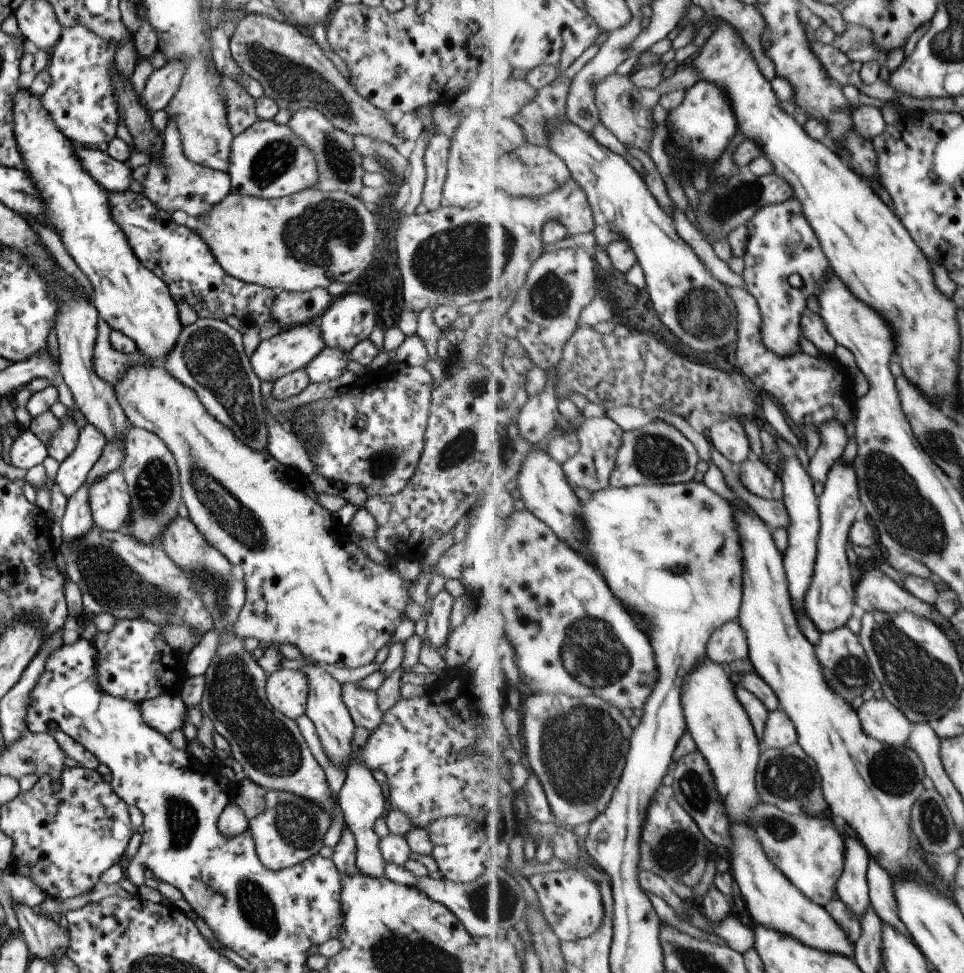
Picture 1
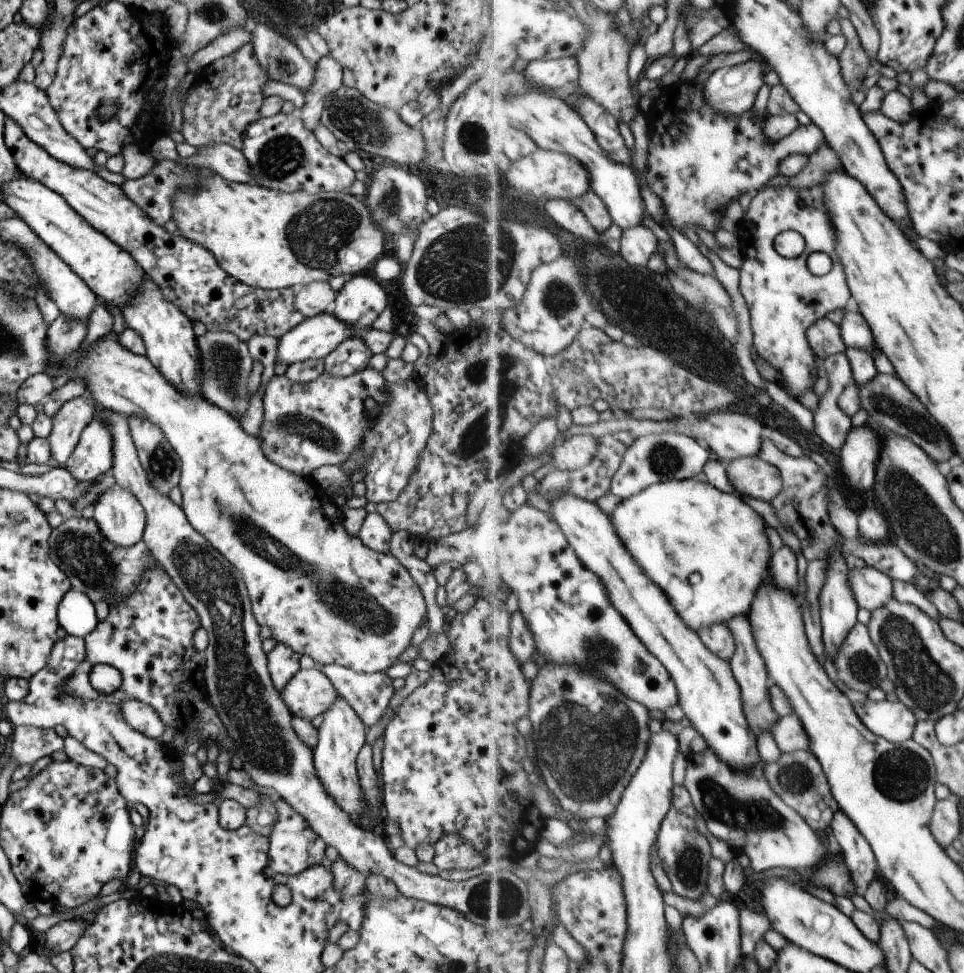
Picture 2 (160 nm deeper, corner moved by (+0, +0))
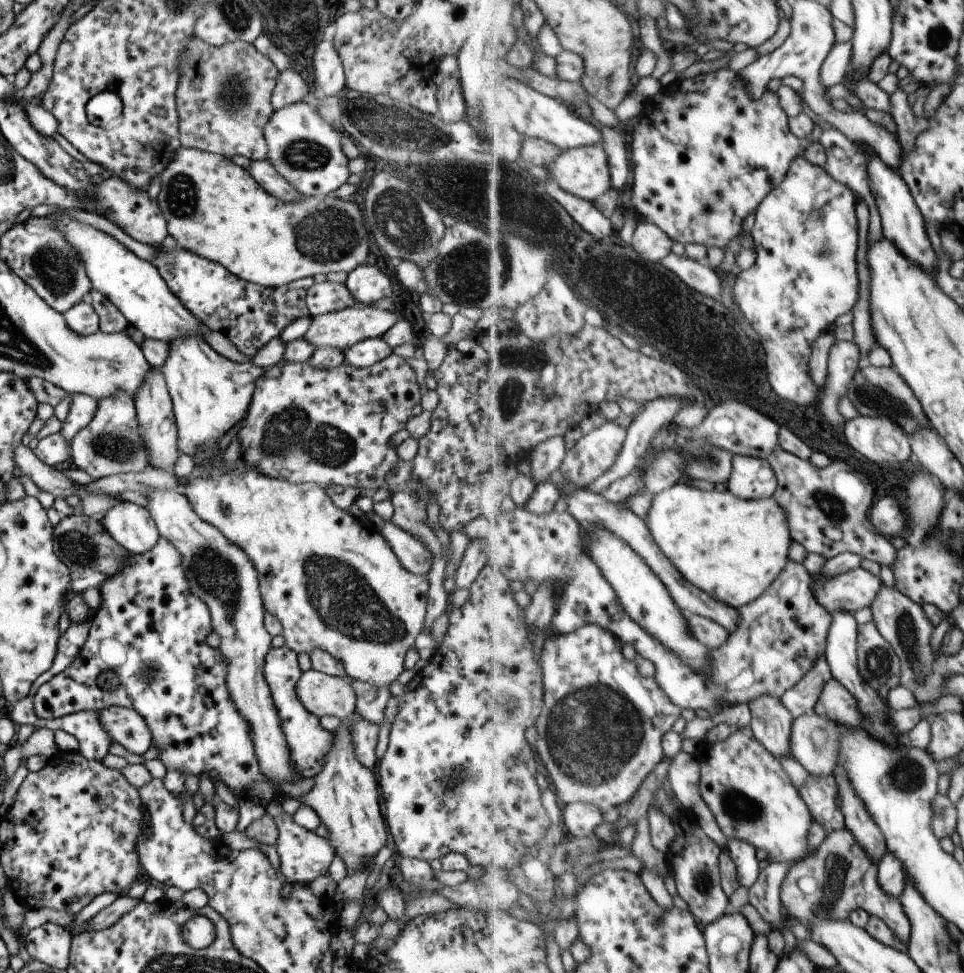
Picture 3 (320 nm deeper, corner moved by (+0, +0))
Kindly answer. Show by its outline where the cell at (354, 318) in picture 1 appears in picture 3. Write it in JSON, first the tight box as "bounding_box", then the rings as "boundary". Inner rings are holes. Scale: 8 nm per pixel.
{"bounding_box":[344,264,391,305],"boundary":[[[360,264],[346,273],[344,285],[356,303],[367,305],[391,294],[391,280],[372,264]]]}

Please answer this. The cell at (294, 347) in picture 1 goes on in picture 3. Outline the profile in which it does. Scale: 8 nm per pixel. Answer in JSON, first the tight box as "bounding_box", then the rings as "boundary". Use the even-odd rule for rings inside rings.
{"bounding_box":[303,303,400,350],"boundary":[[[355,303],[355,306],[347,307],[337,312],[312,317],[311,325],[303,335],[303,338],[308,340],[315,348],[335,347],[336,349],[344,350],[355,343],[381,337],[399,319],[400,314],[395,310],[389,311]]]}

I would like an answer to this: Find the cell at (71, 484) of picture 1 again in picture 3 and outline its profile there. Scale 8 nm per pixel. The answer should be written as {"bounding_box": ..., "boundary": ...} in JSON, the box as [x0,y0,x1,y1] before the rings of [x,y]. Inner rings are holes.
{"bounding_box":[70,391,148,479],"boundary":[[[115,391],[104,399],[96,400],[96,409],[91,420],[70,440],[70,458],[77,469],[84,470],[94,479],[121,473],[138,473],[148,466],[146,446],[138,435],[134,399],[131,395],[128,395],[125,391]]]}

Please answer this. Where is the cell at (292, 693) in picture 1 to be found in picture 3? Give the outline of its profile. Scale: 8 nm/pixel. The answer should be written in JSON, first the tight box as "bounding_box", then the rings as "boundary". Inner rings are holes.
{"bounding_box":[296,668,356,719],"boundary":[[[310,668],[302,672],[296,682],[296,697],[302,707],[317,718],[327,715],[347,719],[356,707],[351,683],[347,675],[331,676]]]}

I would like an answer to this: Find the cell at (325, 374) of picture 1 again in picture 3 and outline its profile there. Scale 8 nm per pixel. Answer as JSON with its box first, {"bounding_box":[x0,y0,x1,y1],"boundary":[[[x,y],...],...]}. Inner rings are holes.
{"bounding_box":[343,337,392,368],"boundary":[[[381,337],[367,339],[343,350],[344,362],[350,367],[367,368],[392,352],[390,346]]]}

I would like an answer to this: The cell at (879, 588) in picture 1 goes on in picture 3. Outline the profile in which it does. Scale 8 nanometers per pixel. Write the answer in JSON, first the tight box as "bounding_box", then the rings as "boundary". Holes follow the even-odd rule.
{"bounding_box":[812,567,881,613],"boundary":[[[861,567],[822,581],[812,581],[817,600],[830,613],[854,613],[867,606],[871,608],[881,587],[881,579]]]}

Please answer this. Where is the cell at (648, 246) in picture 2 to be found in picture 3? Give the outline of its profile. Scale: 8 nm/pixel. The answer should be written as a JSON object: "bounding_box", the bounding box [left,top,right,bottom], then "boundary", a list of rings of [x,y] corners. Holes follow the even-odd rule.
{"bounding_box":[631,222,674,262],"boundary":[[[638,222],[631,245],[642,259],[657,262],[671,254],[674,240],[658,224]]]}

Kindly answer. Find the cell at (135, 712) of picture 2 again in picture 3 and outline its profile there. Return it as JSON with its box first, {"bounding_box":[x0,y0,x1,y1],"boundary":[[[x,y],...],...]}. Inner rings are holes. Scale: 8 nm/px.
{"bounding_box":[96,706,150,754],"boundary":[[[112,706],[96,712],[99,724],[106,730],[112,742],[117,742],[133,754],[143,754],[150,746],[150,732],[144,720],[133,709]]]}

